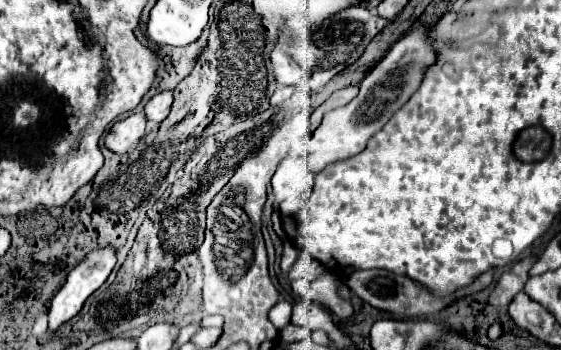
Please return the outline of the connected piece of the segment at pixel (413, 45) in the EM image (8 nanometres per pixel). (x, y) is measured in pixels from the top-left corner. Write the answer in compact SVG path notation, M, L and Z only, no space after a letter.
M417 22L413 30L405 34L401 40L397 40L387 52L387 56L365 76L365 80L359 86L359 94L349 104L325 114L323 122L319 124L307 146L307 164L315 174L335 160L359 154L365 148L367 140L375 132L379 132L387 124L387 120L413 96L413 92L421 84L425 68L429 68L435 62L435 52L427 40L429 30L431 26L423 26L421 22Z

